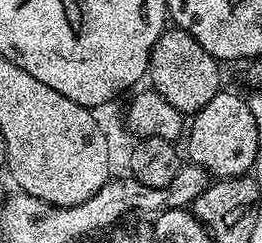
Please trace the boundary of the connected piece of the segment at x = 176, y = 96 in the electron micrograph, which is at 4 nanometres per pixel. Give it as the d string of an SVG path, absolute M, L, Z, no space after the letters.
M177 26L167 27L156 38L156 42L150 51L150 67L148 69L149 87L164 98L171 106L176 106L184 114L193 114L208 106L212 98L223 87L220 61L208 54L192 34L188 34Z

